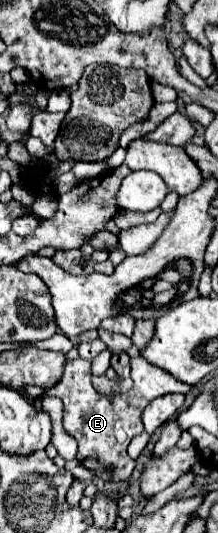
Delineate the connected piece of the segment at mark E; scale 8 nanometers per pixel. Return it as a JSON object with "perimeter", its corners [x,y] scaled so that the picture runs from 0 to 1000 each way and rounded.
{"perimeter":[[[372,670],[307,677],[280,715],[216,730],[216,741],[271,745],[289,752],[289,801],[362,831],[353,865],[472,902],[583,902],[601,895],[619,865],[583,854],[583,835],[619,816],[656,812],[647,771],[665,760],[739,741],[858,737],[876,730],[876,722],[812,719],[812,711],[794,711],[766,696],[693,689],[693,681],[665,681],[647,670],[601,670],[592,685],[610,726],[583,737],[463,741],[436,734],[417,722],[417,685]]]}

